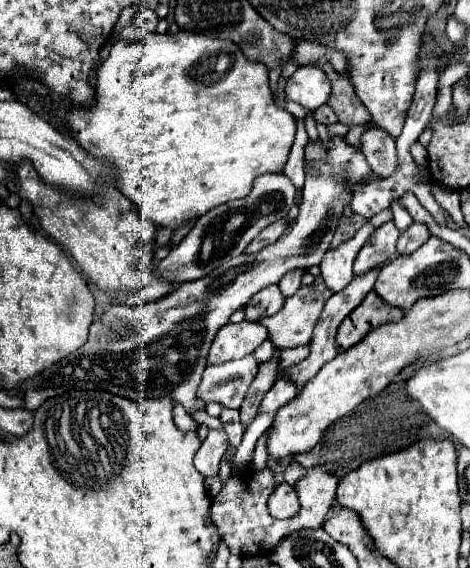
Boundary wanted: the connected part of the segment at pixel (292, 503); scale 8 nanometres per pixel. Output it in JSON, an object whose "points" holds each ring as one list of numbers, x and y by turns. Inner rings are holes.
{"points":[[281,481,269,497,269,513,277,519,287,519,297,515,297,507,299,507,299,499,295,489,287,481]]}

